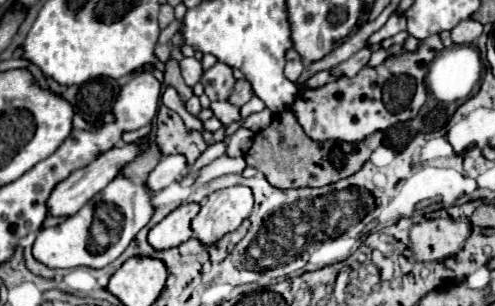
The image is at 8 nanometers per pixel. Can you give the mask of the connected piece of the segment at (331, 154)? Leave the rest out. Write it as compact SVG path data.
M286 109L286 111L280 111L274 115L272 123L258 131L254 135L254 143L250 147L250 151L246 153L246 163L258 171L262 171L266 175L266 179L278 187L278 189L290 189L290 187L322 187L322 185L328 185L328 183L336 183L344 177L350 177L354 175L356 171L360 171L360 167L370 159L372 151L382 145L382 133L372 133L368 137L368 141L360 141L360 143L340 143L340 141L324 141L324 143L318 143L318 141L312 141L308 139L308 135L304 135L304 129L300 127L300 123L296 123L296 115L292 109Z

